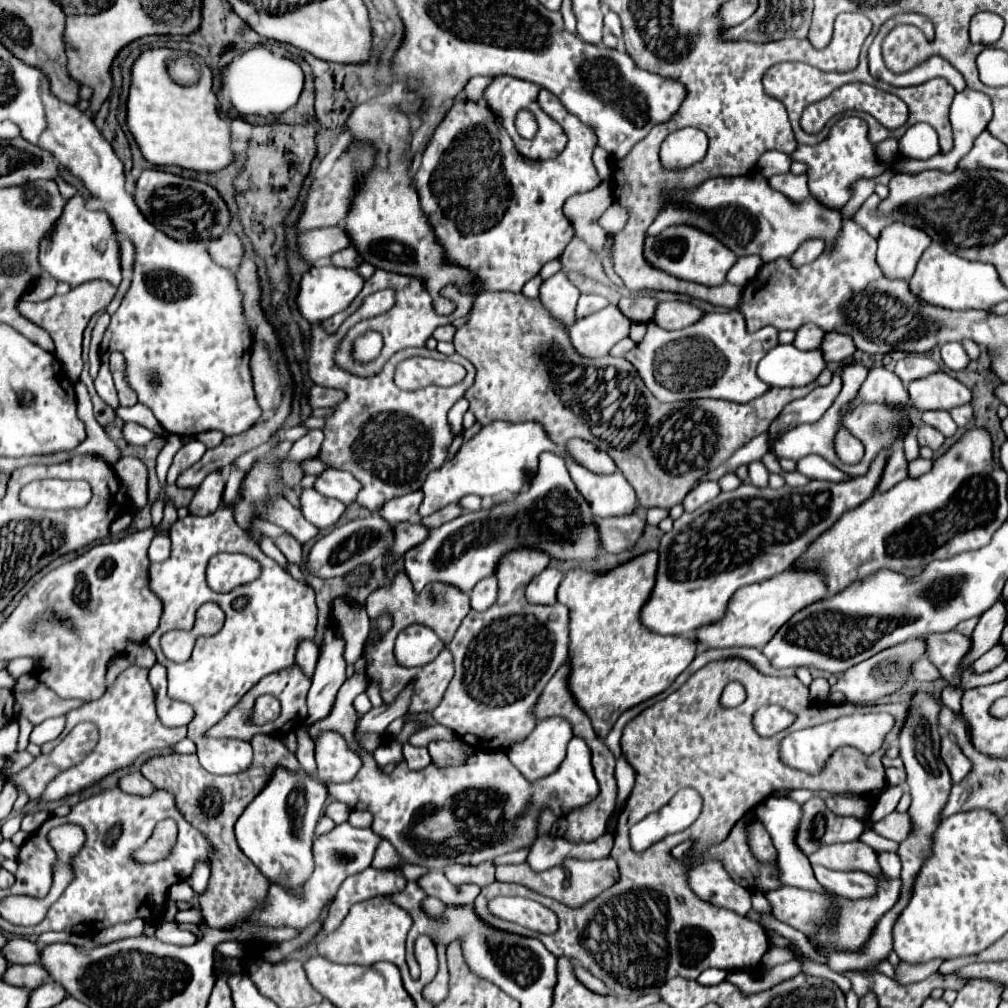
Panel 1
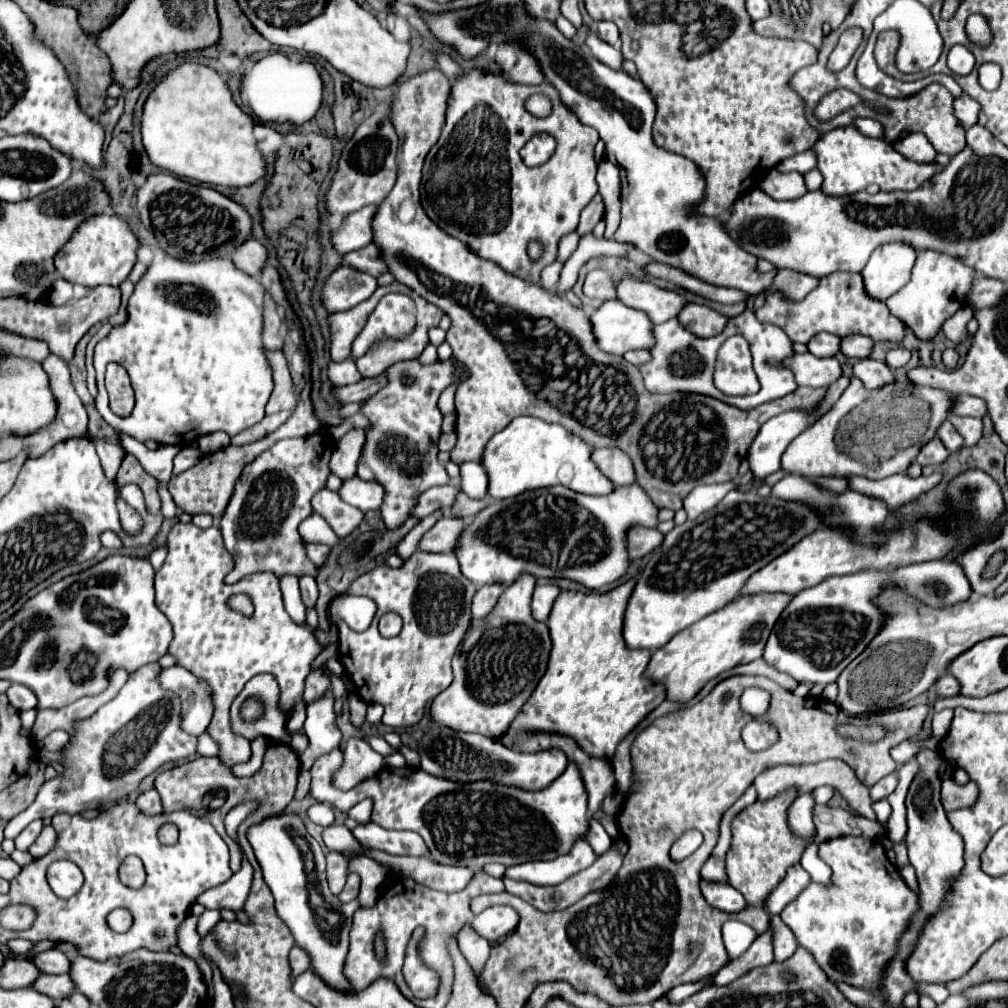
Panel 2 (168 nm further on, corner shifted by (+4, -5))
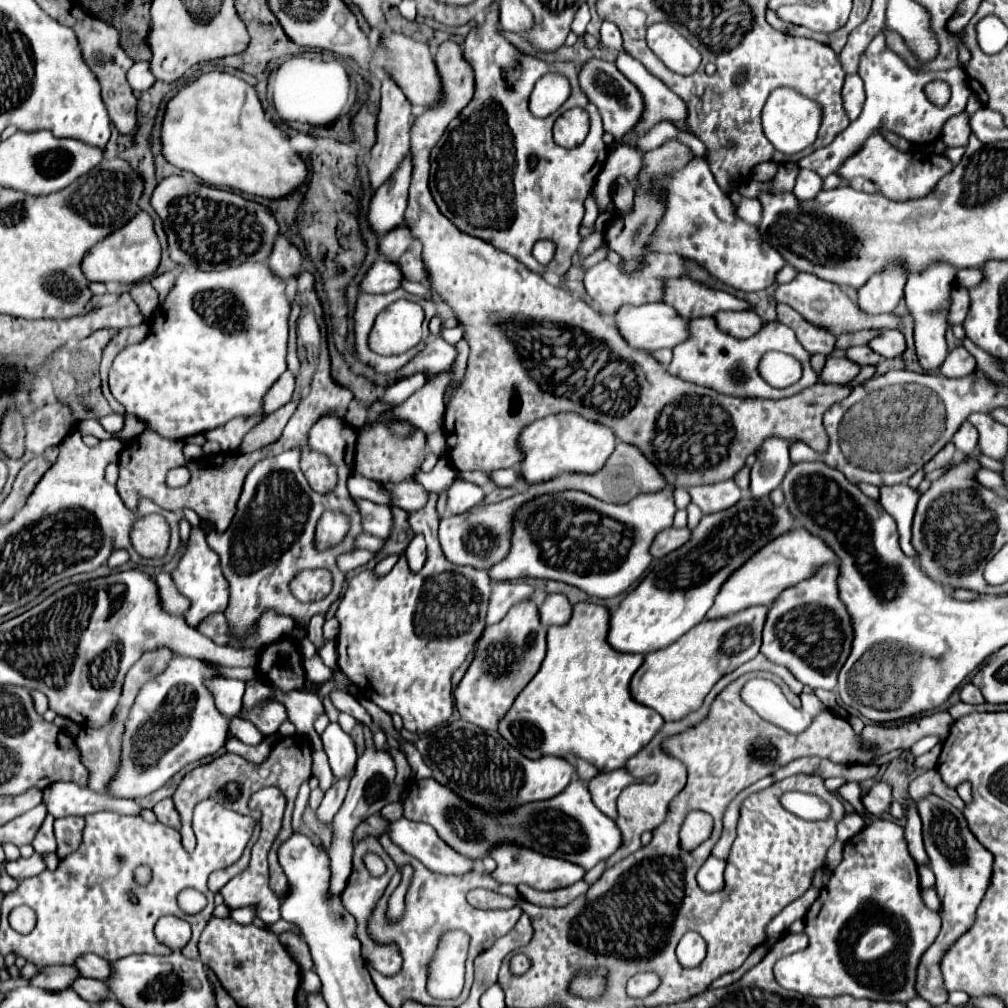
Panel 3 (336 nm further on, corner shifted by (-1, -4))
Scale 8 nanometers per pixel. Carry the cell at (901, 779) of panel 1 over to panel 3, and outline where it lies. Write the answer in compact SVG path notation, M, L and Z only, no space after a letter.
M879 781L879 783L875 783L873 785L873 789L867 793L867 795L863 795L863 805L865 805L865 809L871 813L871 815L877 815L877 817L881 817L883 813L887 813L889 811L889 805L891 805L891 787L887 785L887 783L883 783L883 781Z

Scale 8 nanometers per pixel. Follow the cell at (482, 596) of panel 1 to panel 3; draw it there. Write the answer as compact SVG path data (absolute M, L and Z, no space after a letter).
M513 581L495 583L491 599L489 599L487 625L499 623L515 603L535 599L535 597L537 597L537 591L527 583L513 583Z

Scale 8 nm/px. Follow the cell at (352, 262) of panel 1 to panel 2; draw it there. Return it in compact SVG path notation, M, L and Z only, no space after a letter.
M368 244L366 248L360 248L360 250L354 250L354 252L348 252L342 260L344 266L350 266L350 268L358 268L360 272L366 272L366 274L372 274L372 276L378 276L382 272L386 272L386 264L382 262L380 254L378 254L378 248L374 244Z

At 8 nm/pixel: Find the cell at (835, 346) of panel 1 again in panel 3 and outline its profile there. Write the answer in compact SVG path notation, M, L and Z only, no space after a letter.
M885 329L883 335L879 339L873 339L869 345L873 351L877 351L881 357L887 357L887 359L901 357L907 349L905 335L899 329Z

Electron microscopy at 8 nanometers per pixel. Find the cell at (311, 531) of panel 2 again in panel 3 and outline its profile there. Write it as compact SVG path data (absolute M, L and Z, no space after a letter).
M367 533L359 535L357 541L359 541L357 549L369 549L369 551L373 551L373 553L379 553L379 551L385 547L385 541L381 541L381 539L377 539L377 537L371 537L371 535L367 535Z

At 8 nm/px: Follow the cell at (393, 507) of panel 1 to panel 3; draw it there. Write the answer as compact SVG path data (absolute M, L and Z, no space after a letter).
M455 481L447 493L449 493L449 501L447 501L449 513L465 513L471 507L483 503L485 499L485 491L469 481Z

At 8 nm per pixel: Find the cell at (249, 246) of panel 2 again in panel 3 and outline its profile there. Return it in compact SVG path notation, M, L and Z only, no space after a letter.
M279 237L275 241L273 253L267 259L269 269L275 275L279 275L283 281L289 281L289 279L297 277L299 271L301 271L301 263L303 263L301 251L289 239L285 239L285 237Z

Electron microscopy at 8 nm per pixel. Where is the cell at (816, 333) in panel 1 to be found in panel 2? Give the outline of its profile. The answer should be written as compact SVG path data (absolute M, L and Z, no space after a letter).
M820 332L818 336L814 336L808 344L808 352L812 352L814 356L836 356L838 354L838 346L840 346L840 338L828 332Z

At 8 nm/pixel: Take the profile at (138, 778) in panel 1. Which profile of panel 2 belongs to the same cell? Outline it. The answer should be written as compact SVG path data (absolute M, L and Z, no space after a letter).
M152 788L152 790L146 790L142 792L138 798L136 798L136 806L144 812L144 814L160 814L162 812L162 804L160 804L160 796L158 792Z

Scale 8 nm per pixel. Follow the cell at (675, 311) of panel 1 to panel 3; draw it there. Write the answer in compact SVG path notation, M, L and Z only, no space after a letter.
M737 311L737 313L719 313L715 315L719 329L723 329L725 333L737 337L737 339L749 339L751 335L755 335L755 331L759 331L759 327L763 327L763 321L757 313L753 311Z

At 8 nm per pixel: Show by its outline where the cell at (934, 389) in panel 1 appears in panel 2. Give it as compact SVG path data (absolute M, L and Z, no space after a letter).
M958 394L958 396L954 396L954 404L952 404L950 414L982 418L986 414L986 404L984 404L982 398L968 396L968 394Z

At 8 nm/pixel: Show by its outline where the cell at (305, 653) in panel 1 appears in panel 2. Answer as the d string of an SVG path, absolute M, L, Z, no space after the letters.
M314 668L308 676L306 676L306 688L304 688L304 702L312 702L318 696L322 696L326 690L330 688L330 680L324 674L324 668Z

